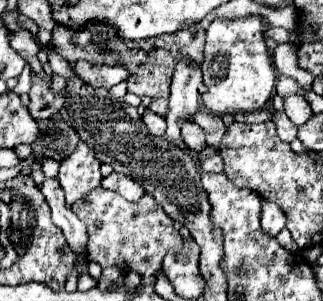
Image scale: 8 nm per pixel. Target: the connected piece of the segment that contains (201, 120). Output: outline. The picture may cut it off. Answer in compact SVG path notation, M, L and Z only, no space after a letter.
M200 110L200 112L196 112L196 116L192 116L192 122L204 130L208 146L220 146L220 140L226 134L226 126L220 116L210 114L206 110Z

